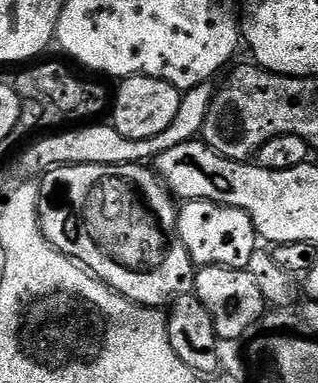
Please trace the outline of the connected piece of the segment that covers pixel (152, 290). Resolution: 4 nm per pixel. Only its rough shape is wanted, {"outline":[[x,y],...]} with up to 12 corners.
{"outline":[[141,163],[56,167],[38,224],[128,301],[194,289],[179,204]]}

